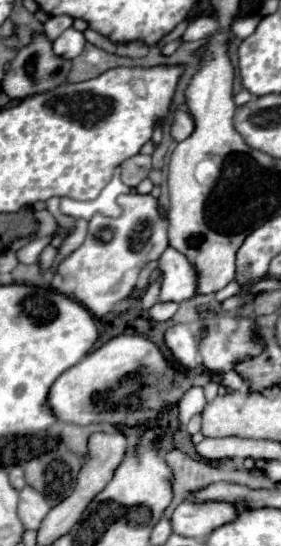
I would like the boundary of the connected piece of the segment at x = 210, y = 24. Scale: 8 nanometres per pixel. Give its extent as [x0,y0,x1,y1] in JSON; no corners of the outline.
[182,17,218,43]

